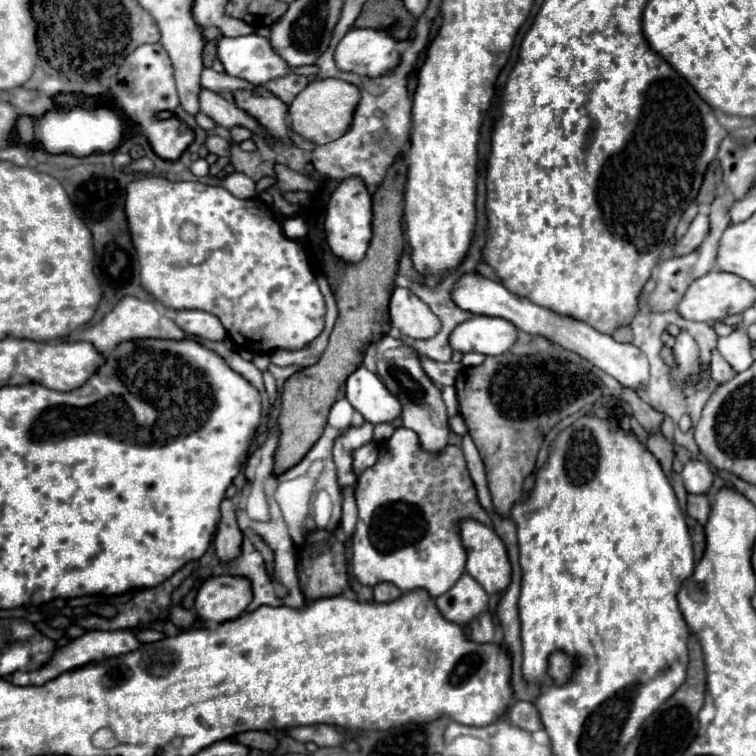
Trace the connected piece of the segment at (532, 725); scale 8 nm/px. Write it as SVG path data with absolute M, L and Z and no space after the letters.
M515 701L509 709L509 721L529 733L541 729L541 717L537 715L537 707L529 701Z

